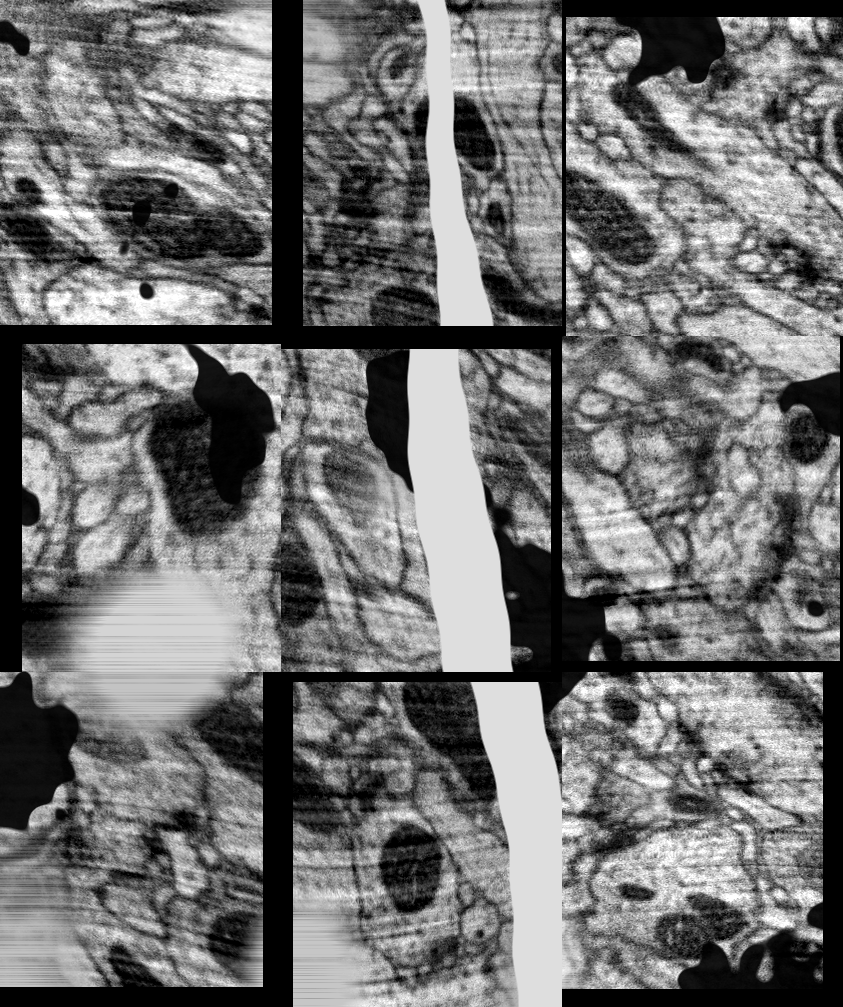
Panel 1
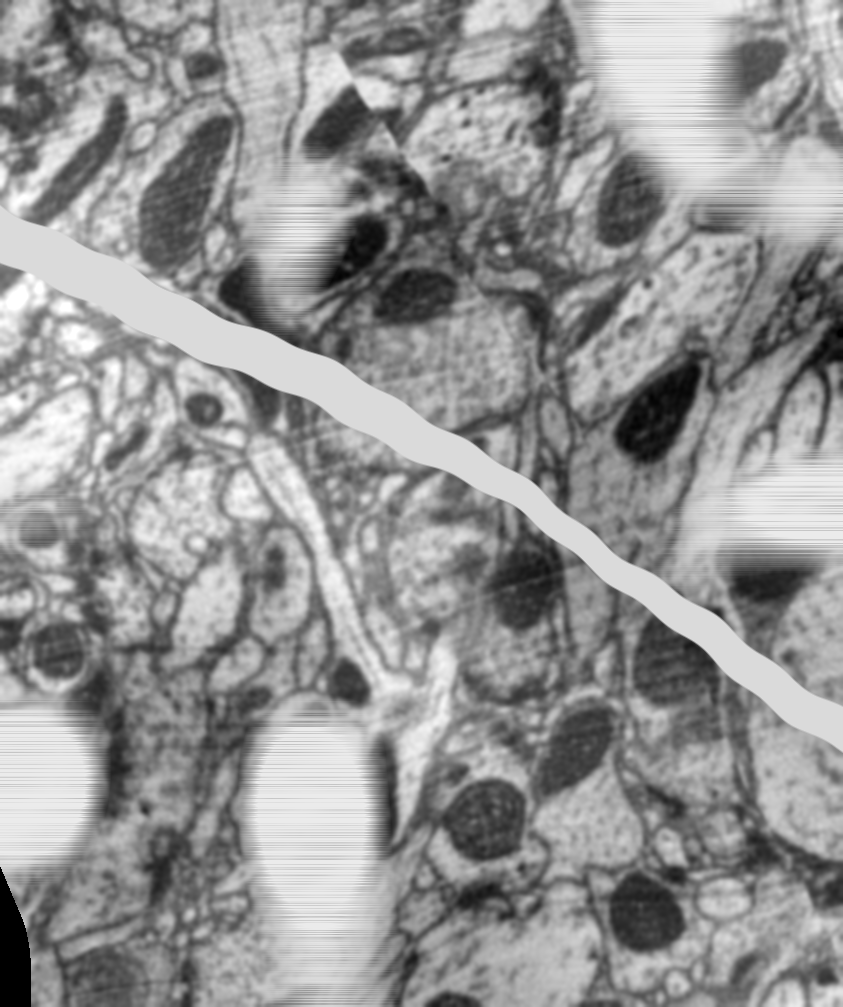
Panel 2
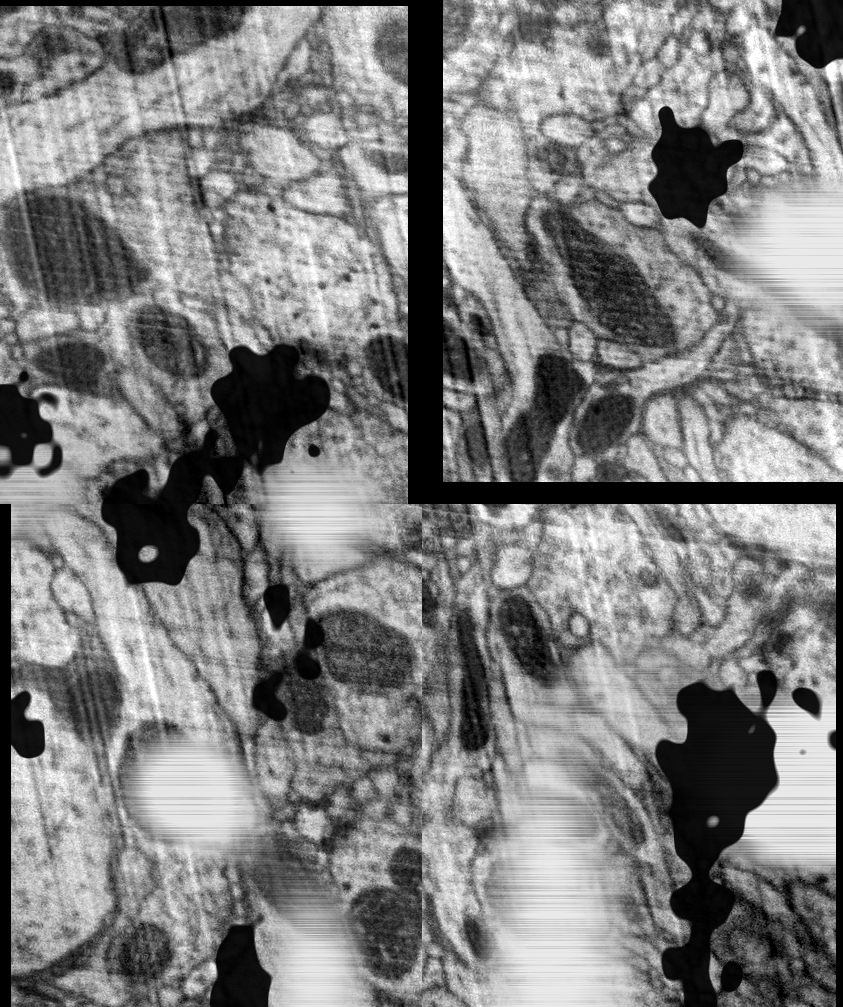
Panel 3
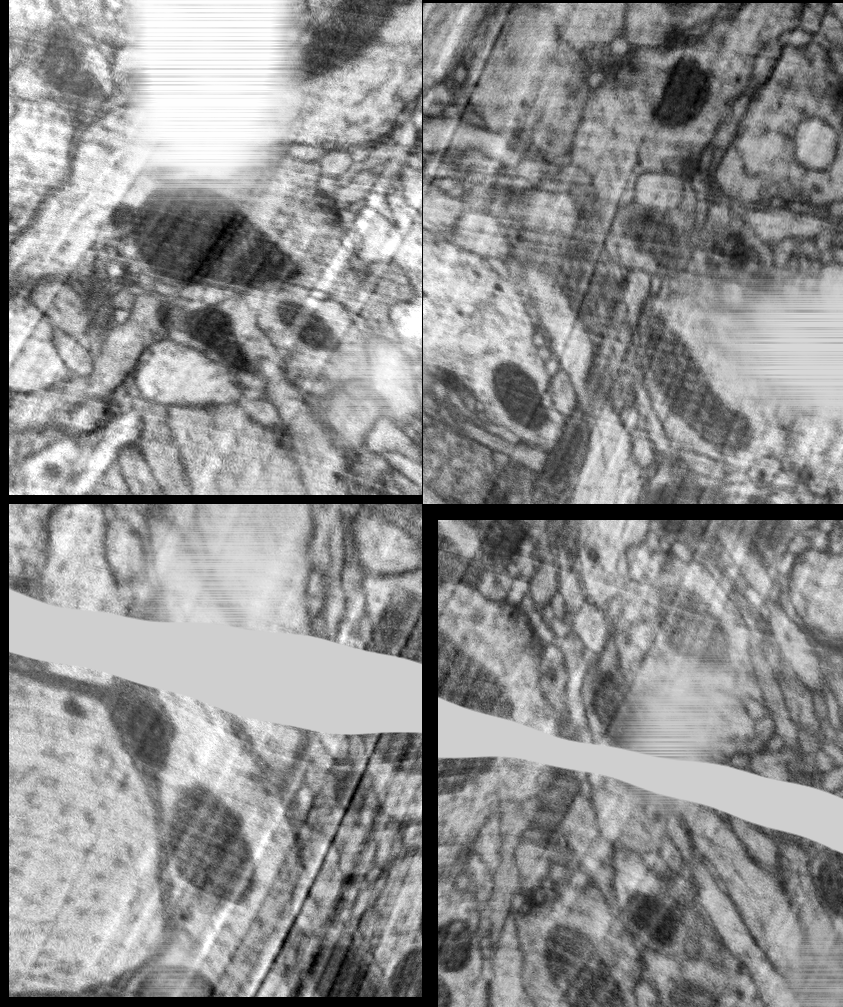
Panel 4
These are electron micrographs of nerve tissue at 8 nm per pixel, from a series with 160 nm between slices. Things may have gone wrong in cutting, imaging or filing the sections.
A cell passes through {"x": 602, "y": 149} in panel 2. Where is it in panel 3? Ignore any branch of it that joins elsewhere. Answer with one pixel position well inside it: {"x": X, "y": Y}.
{"x": 240, "y": 337}

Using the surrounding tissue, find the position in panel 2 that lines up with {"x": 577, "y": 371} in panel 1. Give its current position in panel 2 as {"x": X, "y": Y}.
{"x": 235, "y": 401}

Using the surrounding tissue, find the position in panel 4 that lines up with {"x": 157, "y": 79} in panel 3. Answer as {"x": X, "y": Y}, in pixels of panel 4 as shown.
{"x": 299, "y": 106}

